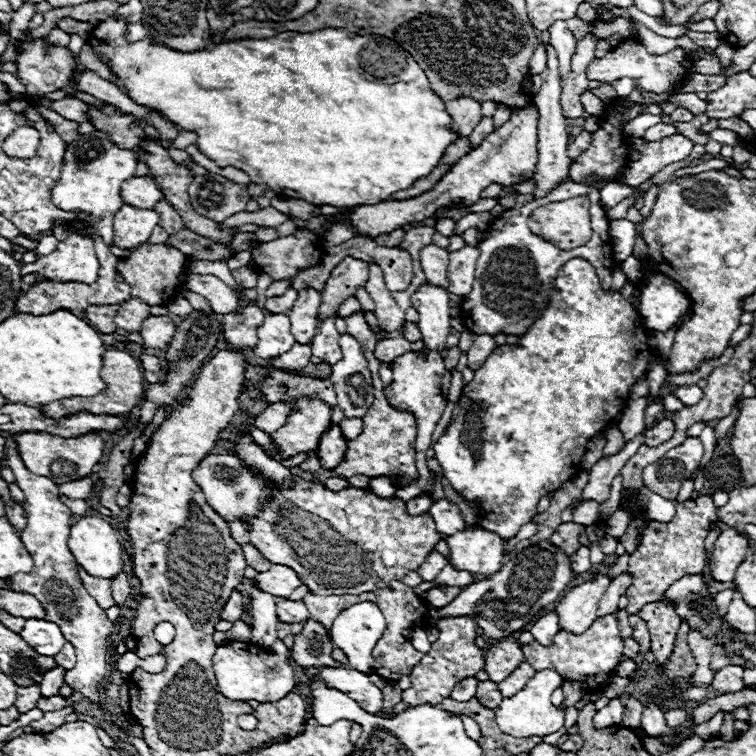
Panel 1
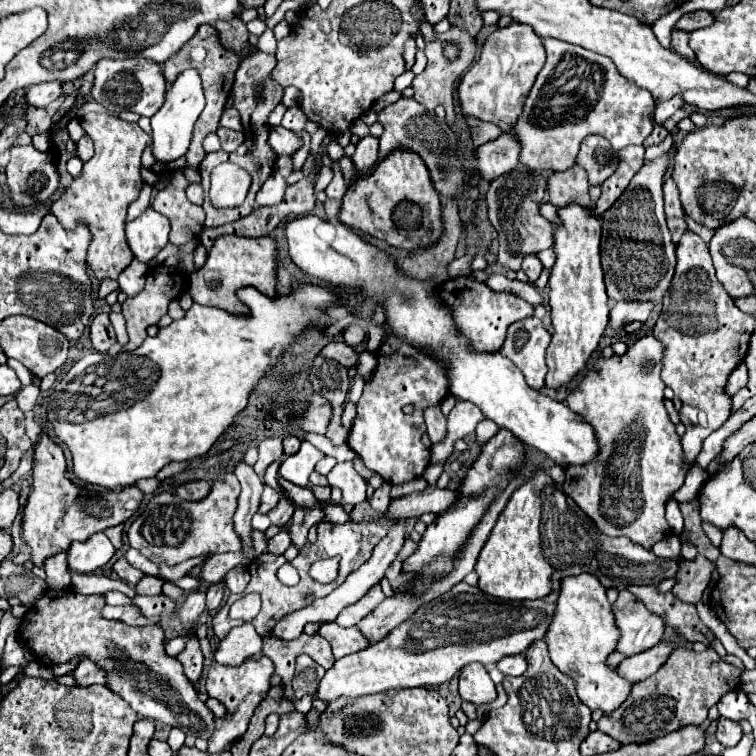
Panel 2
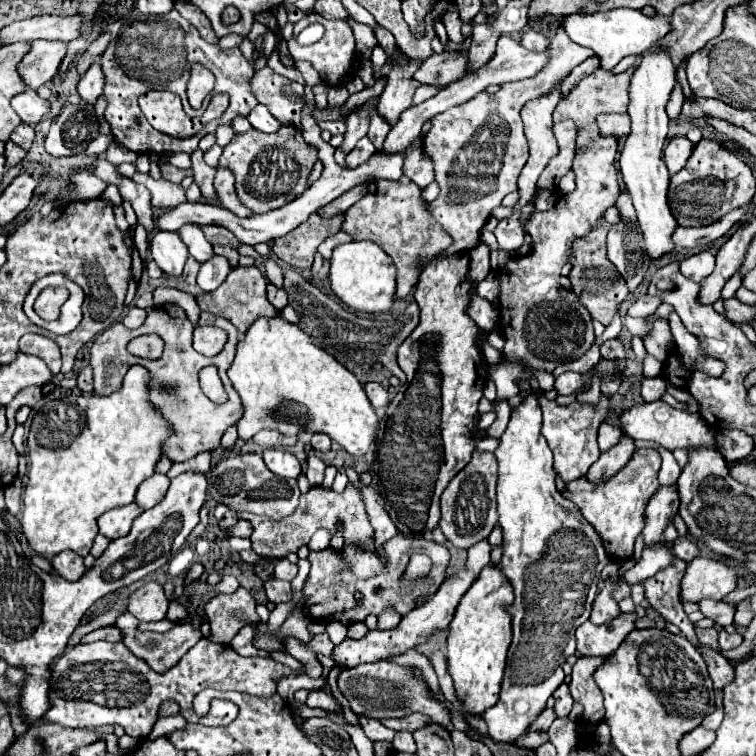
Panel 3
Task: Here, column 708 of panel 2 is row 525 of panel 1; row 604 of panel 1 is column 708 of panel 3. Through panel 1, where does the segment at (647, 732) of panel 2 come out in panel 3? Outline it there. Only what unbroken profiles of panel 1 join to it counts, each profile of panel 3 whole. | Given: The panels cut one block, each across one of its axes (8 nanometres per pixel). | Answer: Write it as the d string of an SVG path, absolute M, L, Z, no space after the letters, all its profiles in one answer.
M696 628L696 634L698 634L700 644L710 644L710 646L718 648L718 632L714 628L704 628L704 630Z

